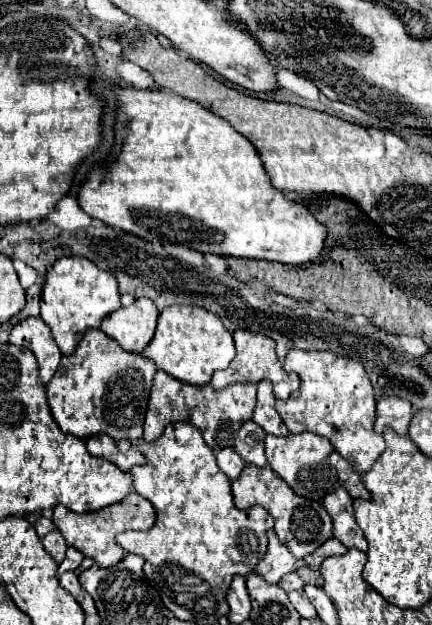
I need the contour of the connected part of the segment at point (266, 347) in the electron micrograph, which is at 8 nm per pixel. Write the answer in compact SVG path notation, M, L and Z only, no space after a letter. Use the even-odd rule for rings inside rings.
M238 329L238 331L234 331L234 343L236 343L236 357L232 359L232 363L226 369L212 375L210 383L214 385L214 389L222 389L230 383L248 383L248 381L258 383L262 379L268 379L274 385L276 399L288 399L298 389L300 377L296 373L284 371L282 363L278 361L276 349L274 349L276 343L270 337L266 337L262 333L248 331L248 329Z

